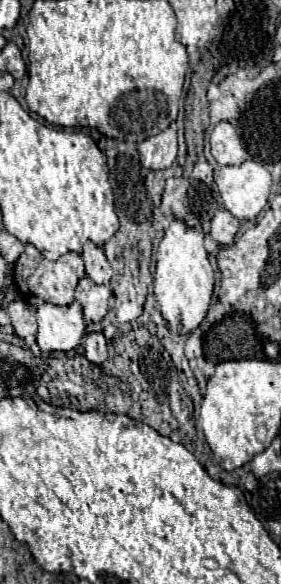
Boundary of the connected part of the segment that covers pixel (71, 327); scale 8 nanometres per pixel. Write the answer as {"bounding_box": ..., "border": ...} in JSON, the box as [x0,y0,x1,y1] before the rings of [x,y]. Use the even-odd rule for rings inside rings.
{"bounding_box":[38,301,86,353],"border":[[[74,301],[72,305],[58,307],[44,303],[38,307],[38,347],[42,353],[70,351],[80,345],[86,323],[82,319],[82,307]]]}

